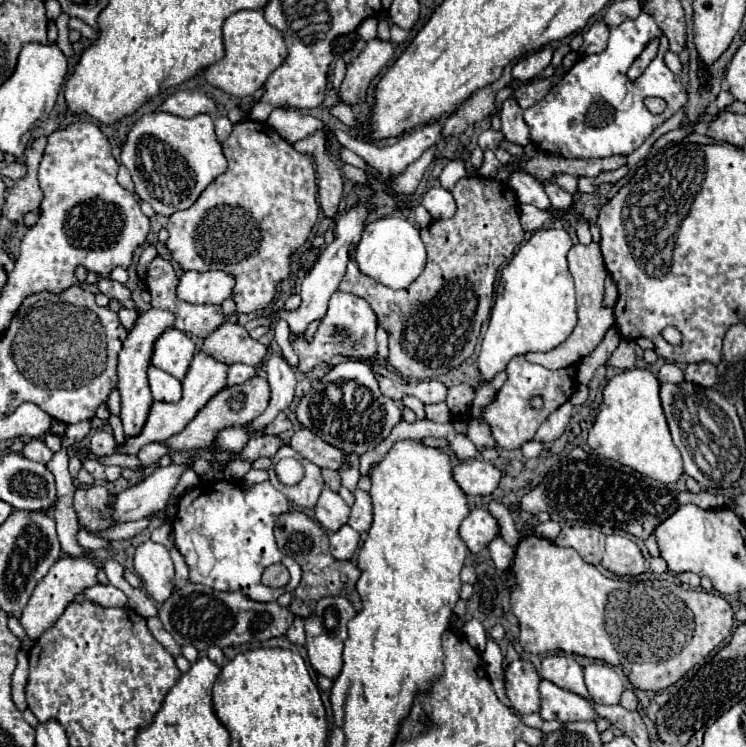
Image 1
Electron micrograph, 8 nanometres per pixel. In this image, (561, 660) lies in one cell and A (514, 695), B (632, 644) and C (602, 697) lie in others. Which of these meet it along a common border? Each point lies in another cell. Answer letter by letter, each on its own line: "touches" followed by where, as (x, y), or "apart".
A: touches (539, 672)
B: touches (558, 651)
C: touches (585, 683)

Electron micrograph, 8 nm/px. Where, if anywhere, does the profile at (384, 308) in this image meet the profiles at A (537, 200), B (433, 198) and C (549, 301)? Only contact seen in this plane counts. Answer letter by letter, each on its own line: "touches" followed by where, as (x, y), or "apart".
A: touches (514, 193)
B: touches (455, 211)
C: touches (498, 279)

